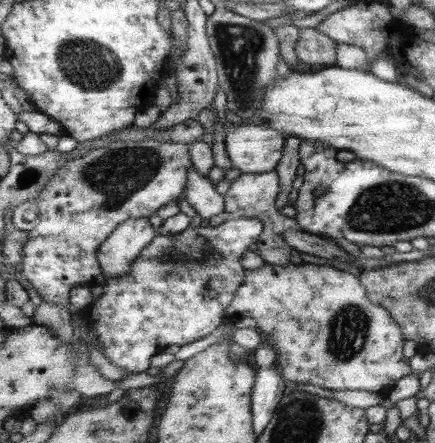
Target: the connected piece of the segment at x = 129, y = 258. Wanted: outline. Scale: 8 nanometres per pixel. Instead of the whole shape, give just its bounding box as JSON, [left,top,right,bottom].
[97,218,157,285]

